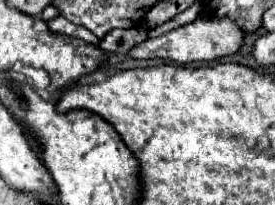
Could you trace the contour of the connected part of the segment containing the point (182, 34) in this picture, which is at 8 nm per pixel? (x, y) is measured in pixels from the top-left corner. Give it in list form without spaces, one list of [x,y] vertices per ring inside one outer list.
[[[197,18],[191,24],[185,24],[177,30],[171,30],[159,38],[149,38],[141,44],[135,44],[127,56],[135,60],[147,60],[147,58],[163,58],[163,60],[173,60],[173,62],[201,62],[201,60],[215,60],[221,56],[229,56],[239,50],[243,42],[243,32],[237,28],[237,24],[229,20],[203,20]]]

